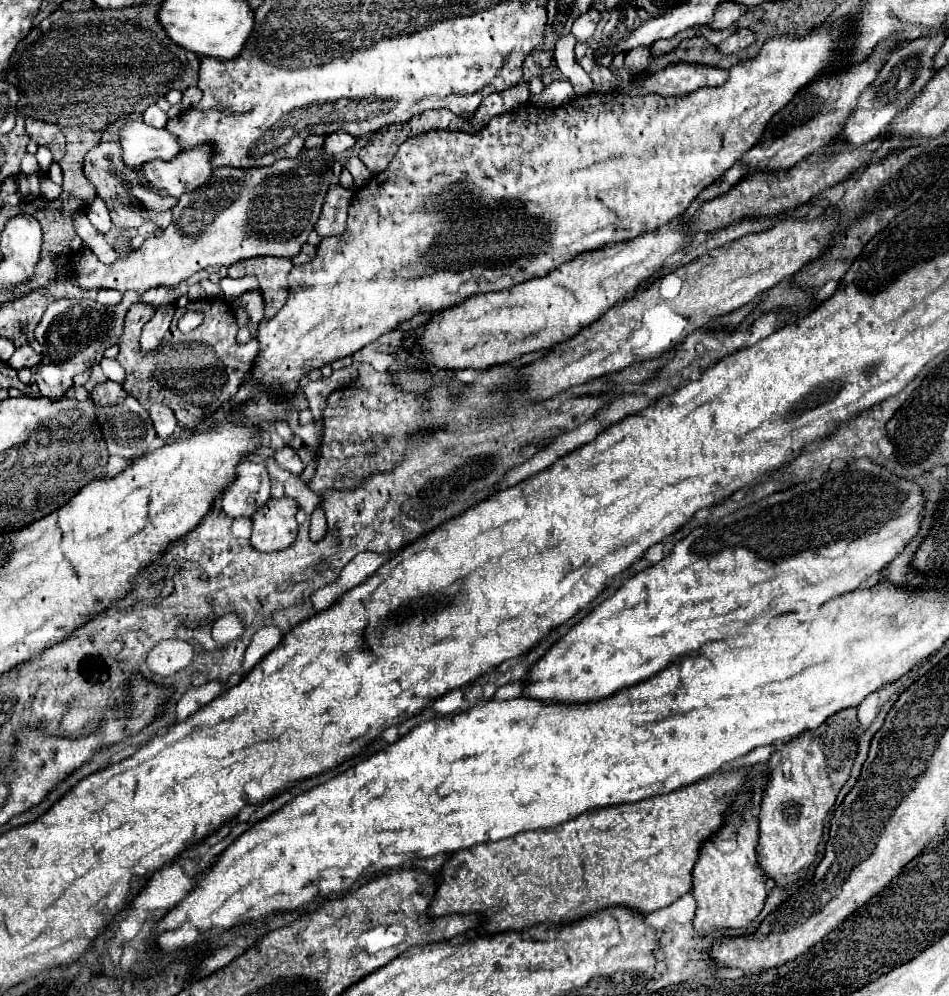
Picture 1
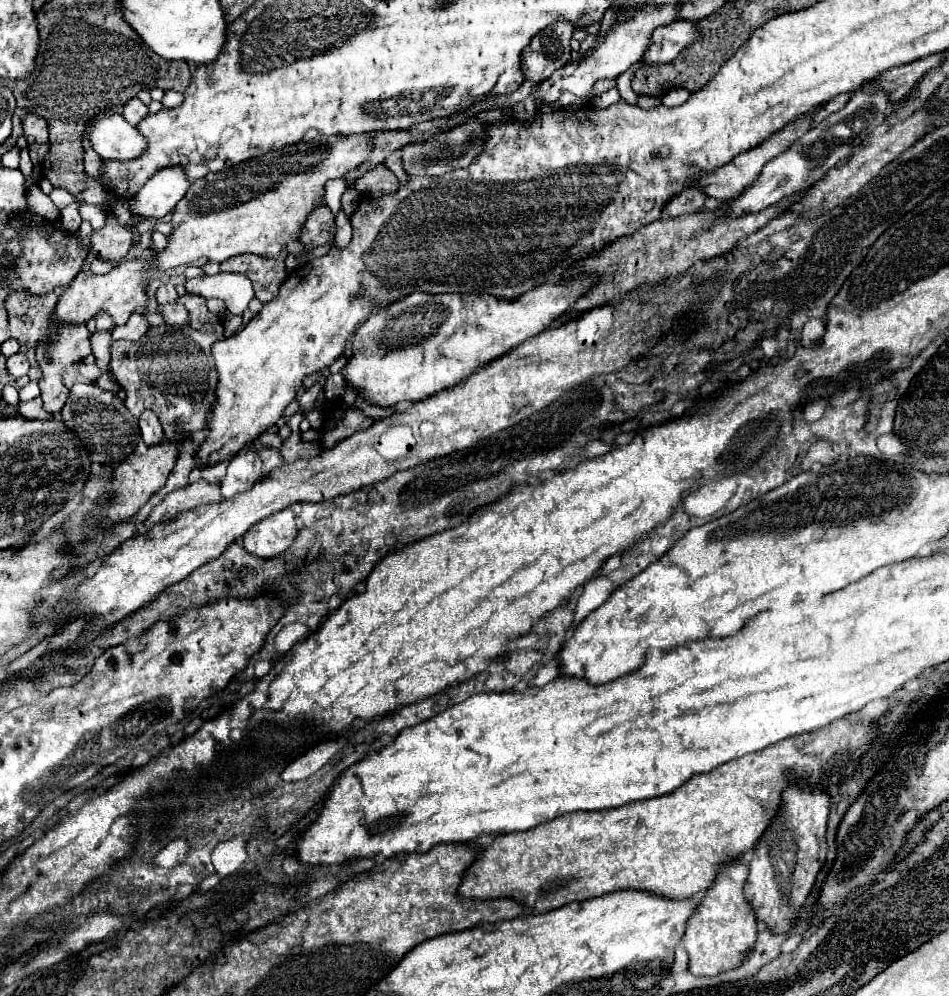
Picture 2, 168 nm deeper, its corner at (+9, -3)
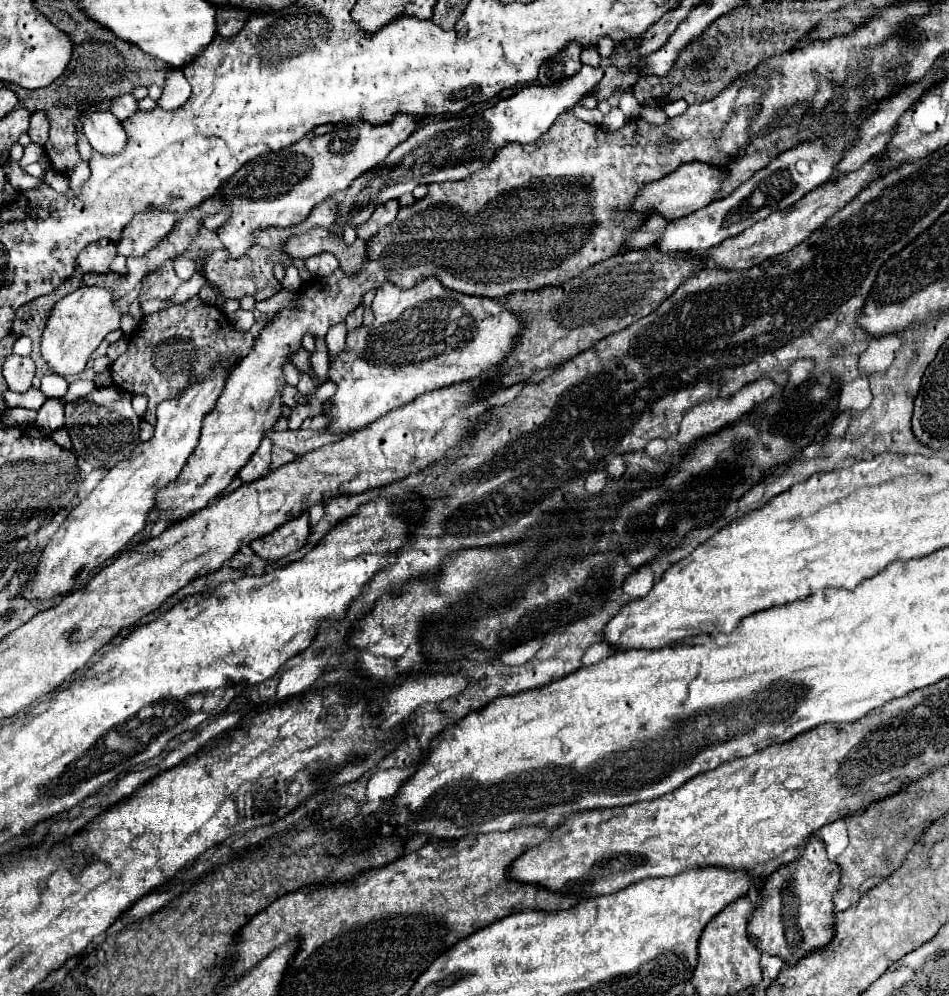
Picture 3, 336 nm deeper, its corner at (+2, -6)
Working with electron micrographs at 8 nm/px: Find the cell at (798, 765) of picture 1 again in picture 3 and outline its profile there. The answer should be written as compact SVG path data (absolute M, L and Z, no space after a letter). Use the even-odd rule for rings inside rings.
M811 835L803 855L773 871L761 887L759 905L751 913L747 933L755 947L795 963L809 951L825 947L833 939L833 893L839 887L839 865L827 857L823 841Z

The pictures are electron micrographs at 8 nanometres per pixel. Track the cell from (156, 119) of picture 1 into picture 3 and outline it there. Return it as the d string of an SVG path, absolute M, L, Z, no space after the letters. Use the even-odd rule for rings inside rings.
M131 93L115 99L113 105L111 105L111 113L115 113L121 121L123 121L123 119L129 119L129 115L135 115L137 111L139 111L137 99L135 99Z

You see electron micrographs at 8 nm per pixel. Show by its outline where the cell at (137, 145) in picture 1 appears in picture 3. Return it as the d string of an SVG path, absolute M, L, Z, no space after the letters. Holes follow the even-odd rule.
M97 111L85 117L83 133L101 155L117 155L125 149L127 135L121 121L111 111Z

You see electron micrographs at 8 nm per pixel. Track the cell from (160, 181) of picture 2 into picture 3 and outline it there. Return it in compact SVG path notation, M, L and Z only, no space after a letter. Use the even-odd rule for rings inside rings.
M149 207L149 211L135 215L133 223L125 227L125 235L121 235L117 243L117 253L125 257L145 255L159 239L169 235L173 225L175 225L175 213L157 211L155 207Z

